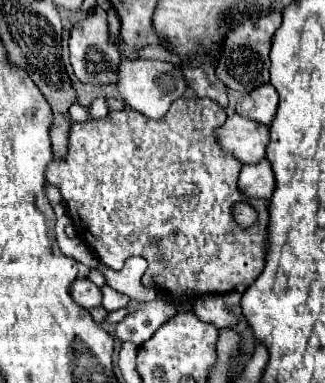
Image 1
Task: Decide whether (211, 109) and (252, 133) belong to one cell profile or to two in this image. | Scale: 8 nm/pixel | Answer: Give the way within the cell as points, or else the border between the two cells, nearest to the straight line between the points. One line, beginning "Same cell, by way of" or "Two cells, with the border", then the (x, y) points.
Two cells, with the border (227, 118), (226, 123), (216, 130), (217, 139), (220, 146), (226, 152), (234, 155), (243, 165)

